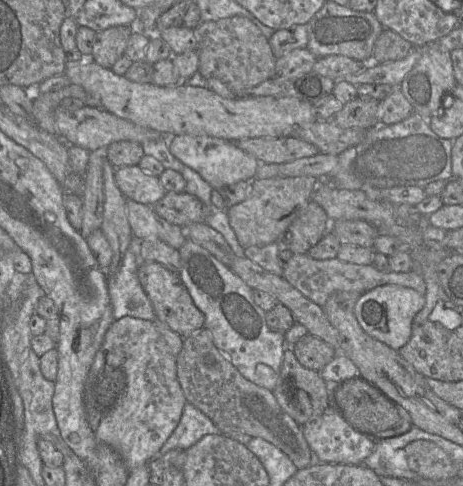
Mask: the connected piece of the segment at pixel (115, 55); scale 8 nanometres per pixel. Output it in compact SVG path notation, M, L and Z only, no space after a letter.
M115 26L96 32L91 59L98 65L110 69L126 50L128 40L135 28Z

